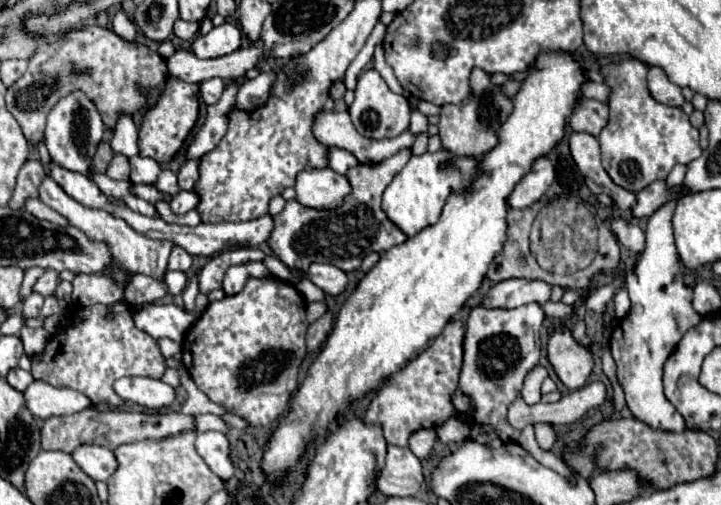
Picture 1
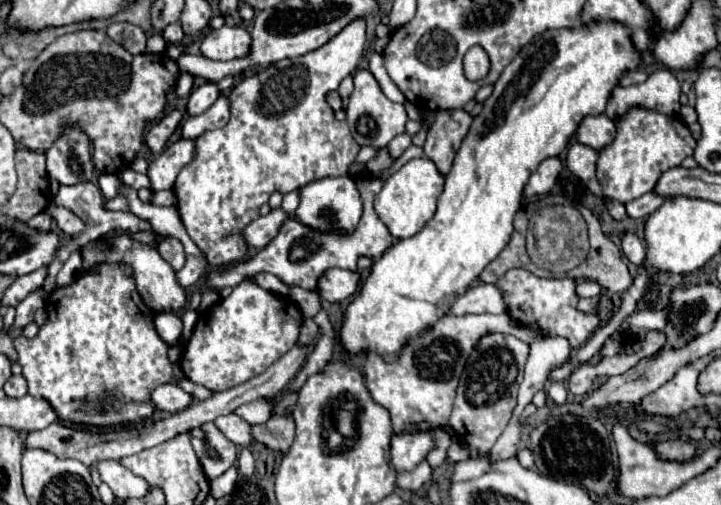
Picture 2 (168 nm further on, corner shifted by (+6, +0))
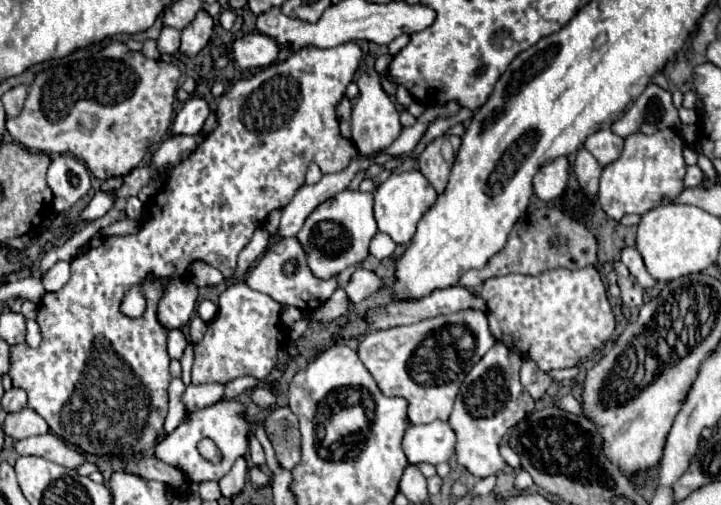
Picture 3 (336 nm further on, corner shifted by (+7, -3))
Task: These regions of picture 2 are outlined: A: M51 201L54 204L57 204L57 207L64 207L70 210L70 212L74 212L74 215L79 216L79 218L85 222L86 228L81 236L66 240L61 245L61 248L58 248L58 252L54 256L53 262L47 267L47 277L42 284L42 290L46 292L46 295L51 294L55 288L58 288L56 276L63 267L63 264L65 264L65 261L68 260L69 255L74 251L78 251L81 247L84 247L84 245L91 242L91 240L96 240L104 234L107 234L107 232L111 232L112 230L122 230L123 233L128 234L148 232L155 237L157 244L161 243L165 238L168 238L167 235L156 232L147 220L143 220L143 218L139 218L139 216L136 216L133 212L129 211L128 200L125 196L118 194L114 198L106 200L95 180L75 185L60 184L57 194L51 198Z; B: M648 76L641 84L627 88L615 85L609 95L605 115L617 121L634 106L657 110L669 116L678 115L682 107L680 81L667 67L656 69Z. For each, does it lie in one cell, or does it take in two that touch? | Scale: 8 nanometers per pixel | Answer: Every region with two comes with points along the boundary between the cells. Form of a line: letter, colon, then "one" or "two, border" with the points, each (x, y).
A: two, border (106, 200), (104, 205), (108, 209), (128, 211)
B: one

